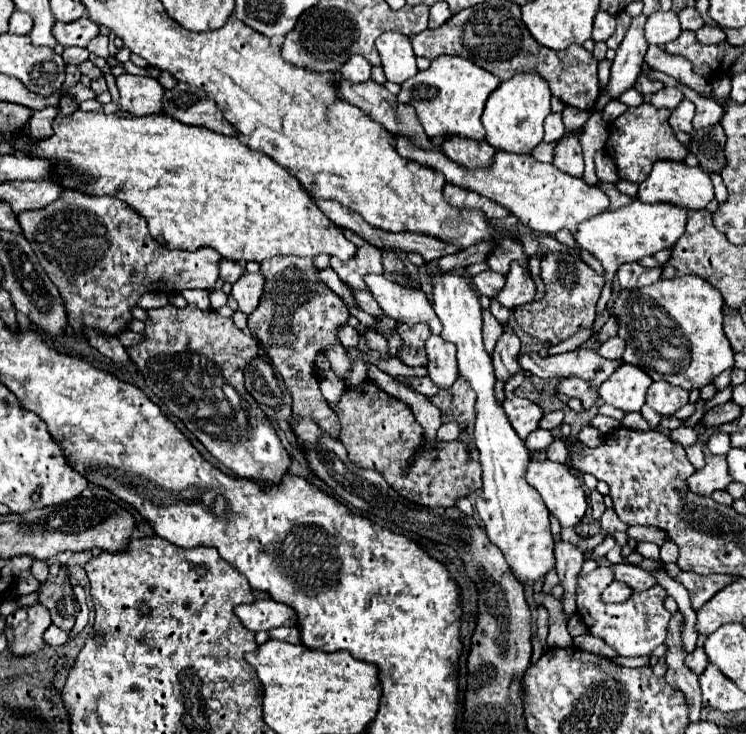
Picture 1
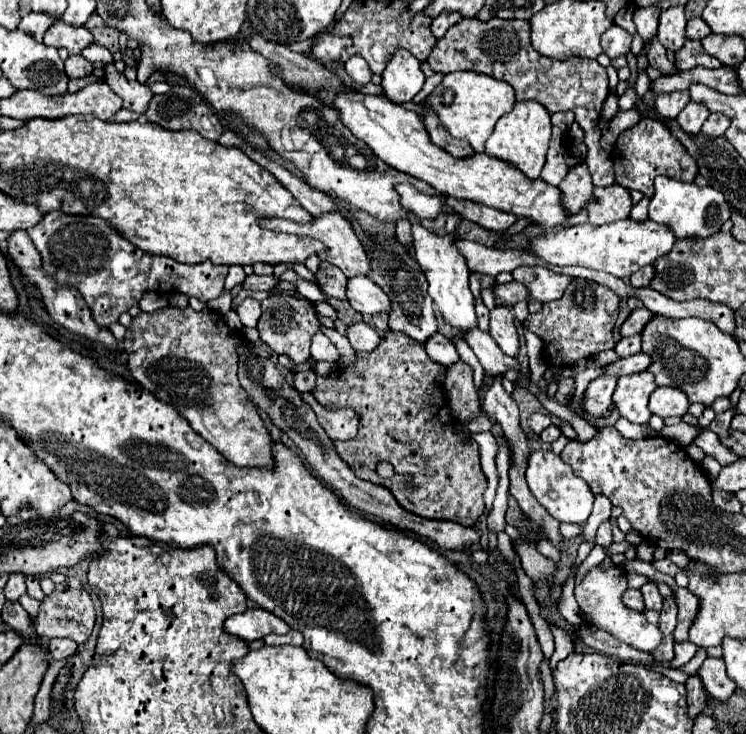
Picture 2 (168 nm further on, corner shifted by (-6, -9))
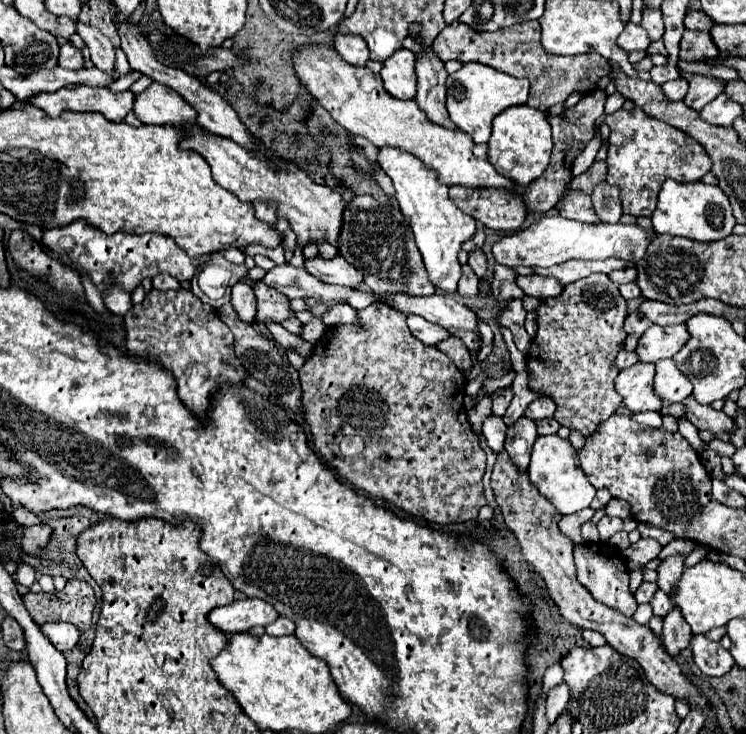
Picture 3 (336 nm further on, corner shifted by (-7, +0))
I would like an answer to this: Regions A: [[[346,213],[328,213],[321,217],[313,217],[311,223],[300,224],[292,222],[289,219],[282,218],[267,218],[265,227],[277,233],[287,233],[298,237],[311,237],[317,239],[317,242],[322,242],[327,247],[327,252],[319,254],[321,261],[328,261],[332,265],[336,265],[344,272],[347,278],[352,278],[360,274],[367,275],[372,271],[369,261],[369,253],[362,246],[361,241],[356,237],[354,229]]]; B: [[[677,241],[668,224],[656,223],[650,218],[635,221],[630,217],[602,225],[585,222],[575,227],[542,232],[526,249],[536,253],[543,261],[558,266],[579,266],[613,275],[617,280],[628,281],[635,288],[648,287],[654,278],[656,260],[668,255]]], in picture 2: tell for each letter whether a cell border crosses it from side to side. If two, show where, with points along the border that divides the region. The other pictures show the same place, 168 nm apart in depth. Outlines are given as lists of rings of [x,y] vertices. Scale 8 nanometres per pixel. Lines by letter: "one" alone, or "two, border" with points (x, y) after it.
A: one
B: two, border (652, 264), (650, 263), (636, 270), (628, 280)

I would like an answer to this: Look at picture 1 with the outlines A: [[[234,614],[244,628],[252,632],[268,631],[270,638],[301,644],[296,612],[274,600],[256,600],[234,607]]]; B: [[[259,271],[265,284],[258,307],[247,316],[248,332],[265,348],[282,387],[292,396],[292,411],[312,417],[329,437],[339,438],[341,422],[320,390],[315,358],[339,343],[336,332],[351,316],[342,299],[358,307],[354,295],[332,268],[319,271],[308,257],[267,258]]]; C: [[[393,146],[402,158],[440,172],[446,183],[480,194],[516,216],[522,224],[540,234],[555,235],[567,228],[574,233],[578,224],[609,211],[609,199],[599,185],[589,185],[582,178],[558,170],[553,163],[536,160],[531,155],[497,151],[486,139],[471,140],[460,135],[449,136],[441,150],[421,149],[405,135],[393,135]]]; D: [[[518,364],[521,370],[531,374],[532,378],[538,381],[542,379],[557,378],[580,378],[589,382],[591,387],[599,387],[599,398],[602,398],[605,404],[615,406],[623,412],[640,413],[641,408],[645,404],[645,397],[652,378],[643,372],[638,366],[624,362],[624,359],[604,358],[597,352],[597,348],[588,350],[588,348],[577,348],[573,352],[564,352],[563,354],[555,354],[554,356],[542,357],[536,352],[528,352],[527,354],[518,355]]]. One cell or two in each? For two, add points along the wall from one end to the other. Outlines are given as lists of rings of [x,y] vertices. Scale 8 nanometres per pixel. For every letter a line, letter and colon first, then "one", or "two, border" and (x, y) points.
A: two, border (296, 626), (280, 626), (268, 631)
B: two, border (319, 271), (317, 275), (341, 299)
C: two, border (442, 150), (444, 154), (458, 164), (470, 169), (487, 165), (496, 150)
D: two, border (625, 363), (622, 363), (598, 386)

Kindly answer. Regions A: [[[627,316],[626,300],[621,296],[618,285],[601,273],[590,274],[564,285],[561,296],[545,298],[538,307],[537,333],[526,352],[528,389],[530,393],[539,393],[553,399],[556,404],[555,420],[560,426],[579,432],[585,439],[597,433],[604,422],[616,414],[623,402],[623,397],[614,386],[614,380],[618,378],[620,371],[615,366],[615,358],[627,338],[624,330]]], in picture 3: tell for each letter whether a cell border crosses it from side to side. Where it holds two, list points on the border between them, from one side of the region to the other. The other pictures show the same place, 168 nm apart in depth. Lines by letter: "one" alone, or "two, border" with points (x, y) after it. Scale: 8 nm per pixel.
A: one

